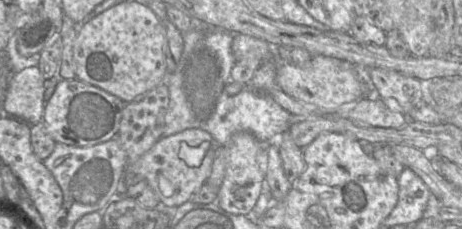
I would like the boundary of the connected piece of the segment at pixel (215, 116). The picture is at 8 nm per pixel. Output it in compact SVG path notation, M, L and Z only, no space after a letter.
M193 16L192 29L182 33L183 48L175 71L166 77L169 89L170 102L165 116L163 137L184 131L186 129L202 129L214 138L218 146L226 145L229 139L239 131L252 133L261 143L274 142L281 134L287 131L296 122L303 121L310 116L294 116L277 104L267 93L261 89L245 88L236 95L229 95L225 86L230 83L231 71L235 64L232 51L234 33L220 27L210 27Z

